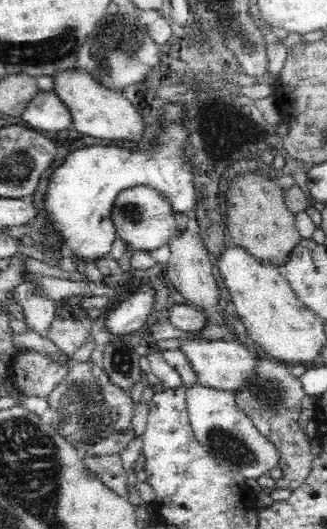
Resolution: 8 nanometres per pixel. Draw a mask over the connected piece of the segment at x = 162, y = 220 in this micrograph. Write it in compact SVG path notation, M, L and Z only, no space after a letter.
M145 185L126 188L116 196L111 211L116 236L121 237L132 250L155 250L165 246L174 235L175 217L171 203L155 189Z

